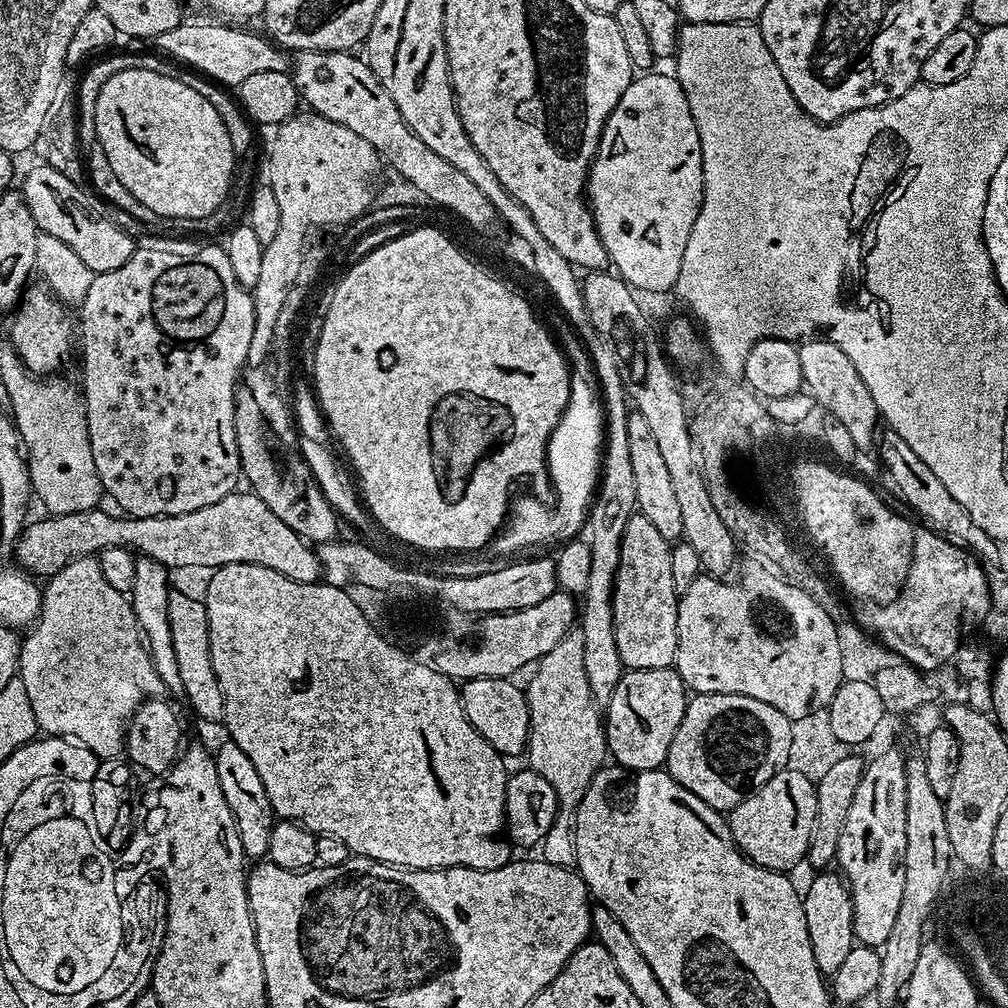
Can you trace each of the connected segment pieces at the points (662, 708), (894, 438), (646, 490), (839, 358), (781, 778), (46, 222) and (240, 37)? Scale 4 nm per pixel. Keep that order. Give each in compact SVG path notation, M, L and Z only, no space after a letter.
M675 667L625 671L606 709L606 748L611 759L613 756L613 761L629 772L663 769L689 699Z
M889 428L885 429L881 433L878 442L879 448L880 458L905 502L920 515L924 516L935 531L944 533L951 543L972 551L983 559L994 555L1000 550L996 541L992 540L974 522L971 512L966 511L965 507L950 494L946 486L934 474L934 470L931 470L930 466L926 465L926 462L923 462L918 454L915 454L914 450L899 437L896 431Z
M638 414L627 417L623 425L626 430L626 439L630 442L630 463L634 469L634 494L636 495L636 507L639 515L646 518L670 542L676 542L684 535L682 530L682 514L676 501L675 491L670 483L666 462L662 459L662 453L657 445L654 434L650 431L650 426L646 418Z
M809 338L799 345L801 360L801 372L803 383L807 391L814 397L817 405L825 404L831 415L842 426L846 426L847 432L851 434L856 443L857 449L864 450L877 443L878 429L881 427L882 417L878 406L874 402L874 394L866 390L866 382L862 382L862 374L854 370L854 362L842 354L834 342L823 338Z
M785 766L770 782L747 793L744 800L727 813L726 819L734 842L749 860L772 872L787 873L788 868L807 857L819 814L814 781Z
M39 167L29 170L22 186L24 200L39 231L66 242L66 246L70 246L70 250L74 250L74 254L78 254L94 274L118 270L118 266L127 262L136 251L137 241L132 241L104 213L105 205L91 191L83 192L85 189L81 185L70 182L70 178L66 178L66 174L58 174L58 170Z
M181 22L178 26L174 26L174 30L166 30L166 34L155 37L154 44L161 48L159 51L165 57L189 69L199 70L208 80L220 86L229 86L228 84L238 86L246 82L246 78L262 74L266 70L289 71L289 57L284 57L287 56L285 51L273 43L267 35L259 31L247 32L244 26L233 26L228 22L216 23L220 24Z

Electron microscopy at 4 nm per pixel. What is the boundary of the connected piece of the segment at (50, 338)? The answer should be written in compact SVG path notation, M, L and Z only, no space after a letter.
M29 287L11 313L12 325L8 328L10 346L20 355L29 372L44 378L61 371L74 348L74 320L68 317L69 309L47 287Z

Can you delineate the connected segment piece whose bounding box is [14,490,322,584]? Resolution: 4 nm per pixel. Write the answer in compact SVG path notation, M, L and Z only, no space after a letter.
M251 490L231 492L210 506L202 506L202 510L177 516L111 516L102 509L97 506L78 514L48 514L44 520L31 521L14 546L17 565L35 577L47 578L83 556L96 556L107 548L131 548L169 570L257 564L303 584L315 584L322 576L316 548L286 526Z

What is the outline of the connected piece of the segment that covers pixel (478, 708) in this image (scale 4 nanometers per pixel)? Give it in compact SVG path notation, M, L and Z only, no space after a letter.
M474 678L463 681L460 688L460 700L464 703L466 718L494 746L494 750L505 758L511 758L525 751L530 734L530 710L525 689L520 688L511 679Z

